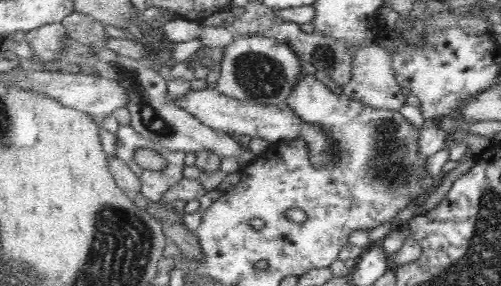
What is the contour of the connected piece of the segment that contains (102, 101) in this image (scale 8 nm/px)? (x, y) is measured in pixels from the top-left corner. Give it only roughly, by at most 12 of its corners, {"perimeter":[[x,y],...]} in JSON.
{"perimeter":[[37,68],[23,79],[95,117],[127,108],[130,91],[87,70]]}

